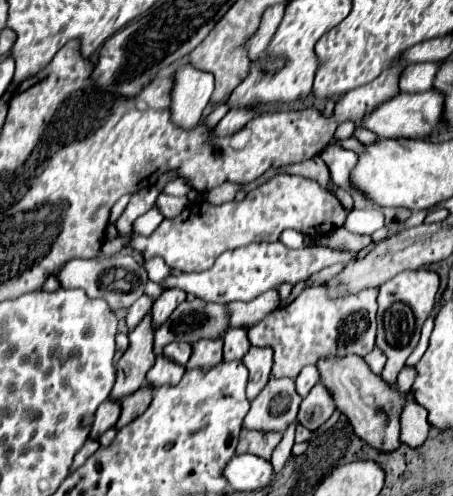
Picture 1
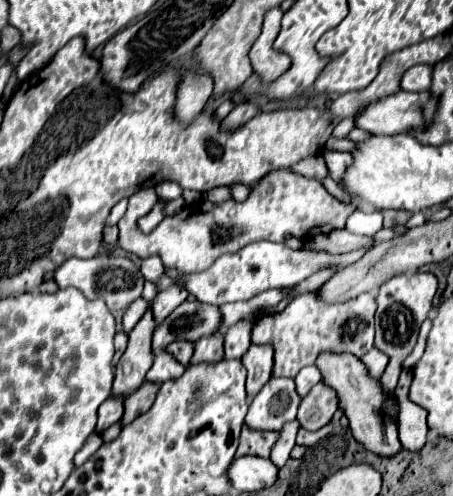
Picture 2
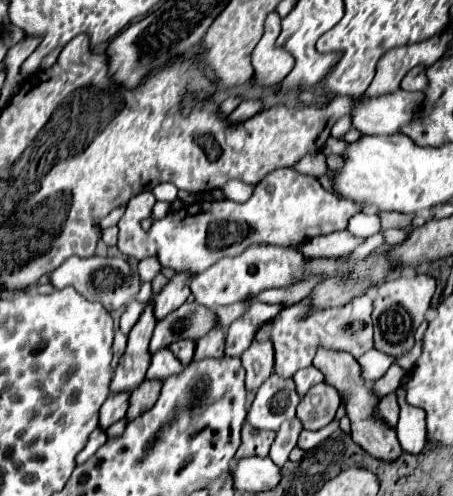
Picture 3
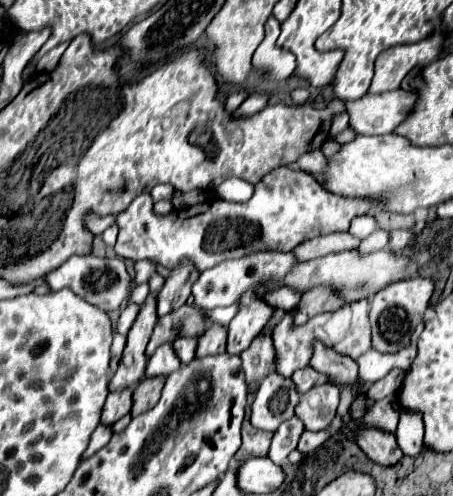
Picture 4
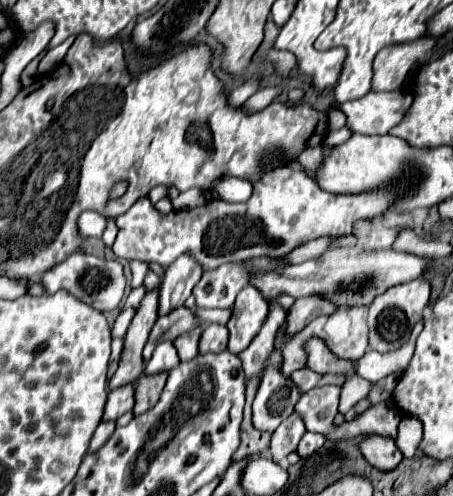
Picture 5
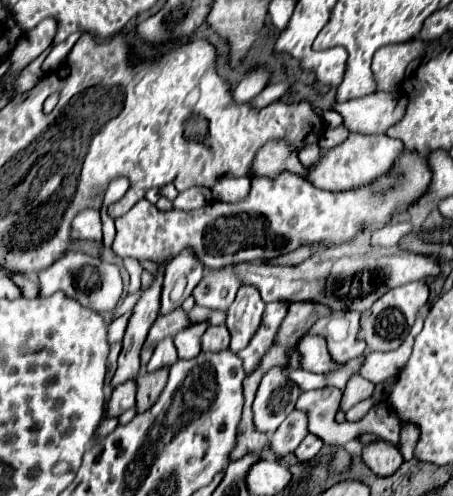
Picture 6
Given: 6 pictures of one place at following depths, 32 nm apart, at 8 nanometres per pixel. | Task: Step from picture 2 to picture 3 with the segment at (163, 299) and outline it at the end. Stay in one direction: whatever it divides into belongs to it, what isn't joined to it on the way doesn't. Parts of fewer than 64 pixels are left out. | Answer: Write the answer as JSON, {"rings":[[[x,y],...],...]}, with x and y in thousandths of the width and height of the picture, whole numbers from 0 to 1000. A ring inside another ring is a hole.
{"rings":[[[419,548],[384,552],[371,565],[371,573],[358,581],[358,589],[340,597],[340,629],[344,629],[349,645],[358,645],[366,633],[375,633],[380,625],[389,625],[393,617],[402,617],[411,609],[411,601],[419,597],[415,556],[424,556],[424,552]]]}

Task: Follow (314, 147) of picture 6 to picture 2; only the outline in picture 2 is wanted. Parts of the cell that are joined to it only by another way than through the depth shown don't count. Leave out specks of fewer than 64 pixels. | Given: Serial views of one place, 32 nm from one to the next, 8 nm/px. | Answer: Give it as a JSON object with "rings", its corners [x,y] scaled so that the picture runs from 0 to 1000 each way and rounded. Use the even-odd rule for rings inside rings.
{"rings":[[[711,310],[680,315],[680,319],[662,323],[658,331],[645,335],[645,343],[658,347],[658,351],[667,351],[667,355],[702,359],[702,363],[711,363],[715,355],[724,355],[724,339],[720,339],[720,327],[715,327],[715,315]]]}

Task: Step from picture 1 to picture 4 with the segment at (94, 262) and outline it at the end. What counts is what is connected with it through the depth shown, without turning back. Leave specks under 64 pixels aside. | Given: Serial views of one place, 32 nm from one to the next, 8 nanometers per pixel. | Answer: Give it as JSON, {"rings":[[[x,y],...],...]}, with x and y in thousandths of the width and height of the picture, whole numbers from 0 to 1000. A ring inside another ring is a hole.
{"rings":[[[155,516],[141,532],[132,532],[132,540],[106,548],[106,556],[97,556],[110,589],[137,585],[137,581],[159,581],[159,589],[168,589],[168,597],[194,605],[194,613],[212,613],[216,621],[230,621],[230,629],[256,625],[269,613],[278,613],[296,569],[287,560],[287,552],[278,548],[278,536],[265,520],[216,520],[216,516]]]}

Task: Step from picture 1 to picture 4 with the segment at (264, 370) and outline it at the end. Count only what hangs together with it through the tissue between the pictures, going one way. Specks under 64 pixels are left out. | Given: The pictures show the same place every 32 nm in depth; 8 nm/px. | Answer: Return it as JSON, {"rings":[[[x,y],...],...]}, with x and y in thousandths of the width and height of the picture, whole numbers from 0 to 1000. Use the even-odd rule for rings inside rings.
{"rings":[[[609,621],[600,641],[592,645],[587,661],[556,685],[552,702],[543,702],[530,722],[534,722],[534,742],[543,750],[543,770],[547,774],[574,774],[578,762],[592,754],[592,746],[605,734],[605,698],[600,698],[600,661],[618,649],[618,637],[627,637],[623,621]]]}

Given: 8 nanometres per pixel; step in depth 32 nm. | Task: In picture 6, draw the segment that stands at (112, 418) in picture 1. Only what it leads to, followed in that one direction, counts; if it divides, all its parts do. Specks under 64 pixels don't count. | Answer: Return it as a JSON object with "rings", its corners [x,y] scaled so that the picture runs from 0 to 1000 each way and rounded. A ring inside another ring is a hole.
{"rings":[[[283,766],[283,774],[265,774],[265,782],[252,782],[247,802],[238,810],[238,843],[265,839],[296,815],[300,815],[300,766]]]}

